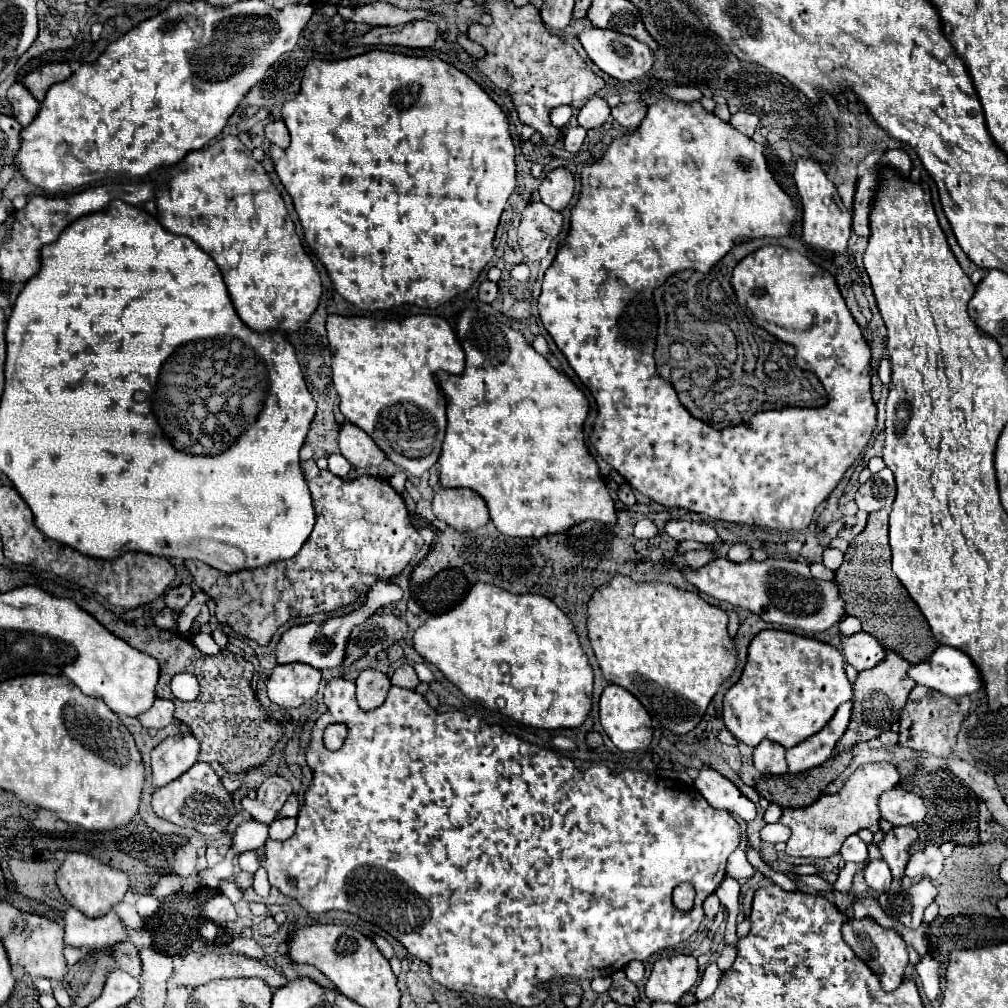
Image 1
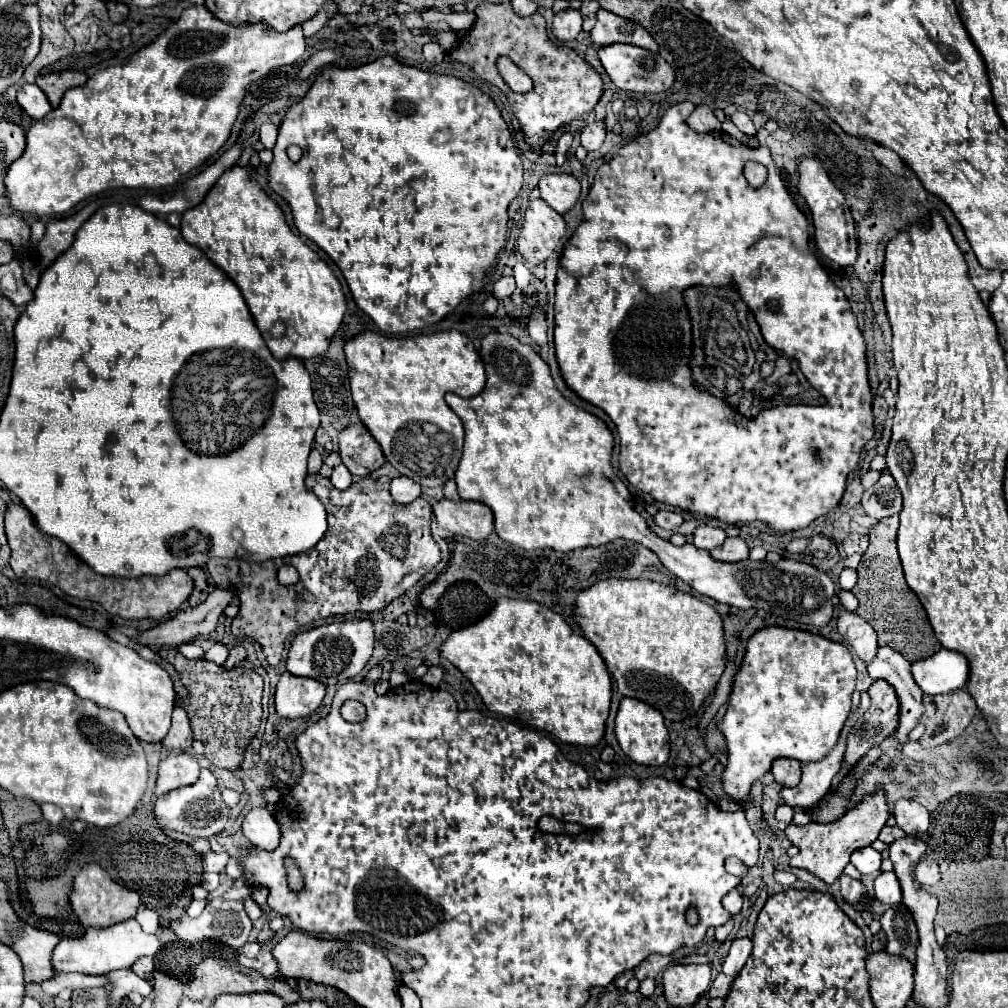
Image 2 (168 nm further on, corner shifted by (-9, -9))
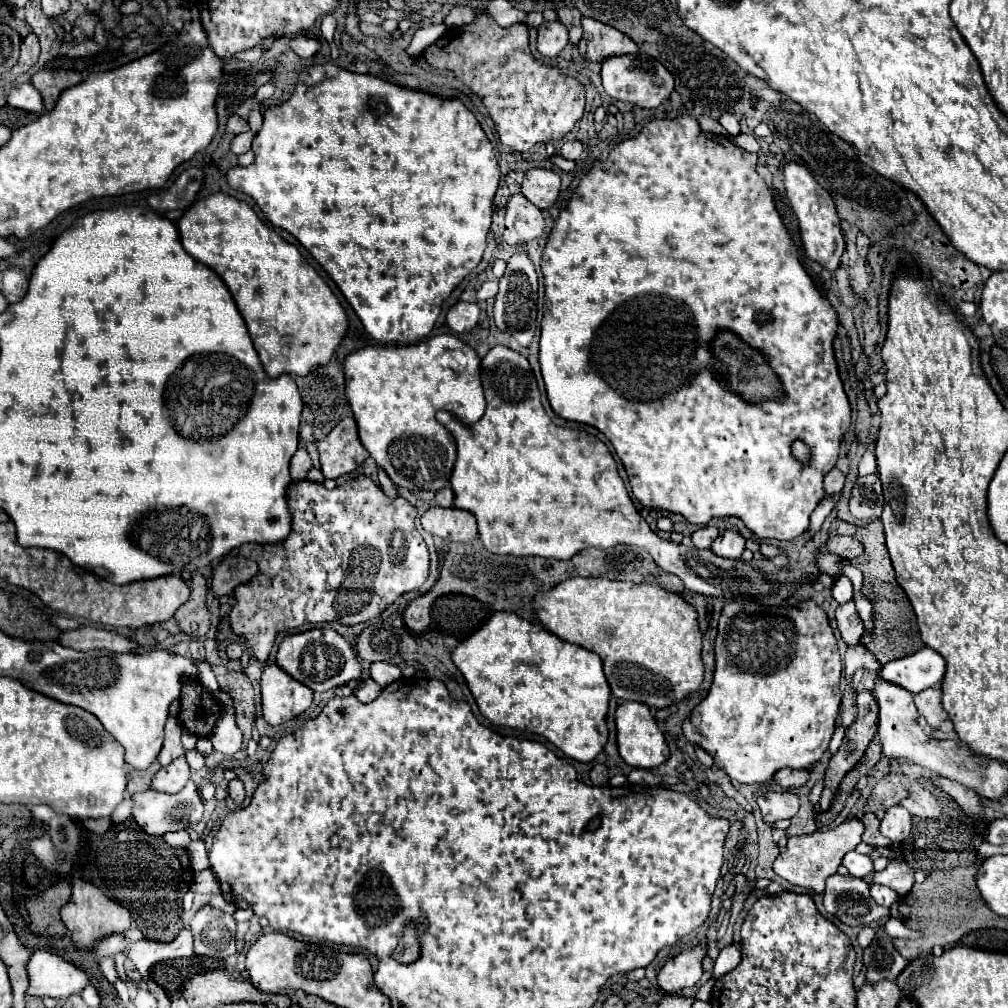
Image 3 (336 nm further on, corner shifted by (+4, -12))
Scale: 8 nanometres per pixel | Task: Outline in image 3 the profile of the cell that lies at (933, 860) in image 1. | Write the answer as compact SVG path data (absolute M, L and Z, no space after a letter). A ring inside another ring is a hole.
M890 859L888 867L874 875L874 883L892 887L896 893L906 895L914 885L914 869L910 869L902 859Z

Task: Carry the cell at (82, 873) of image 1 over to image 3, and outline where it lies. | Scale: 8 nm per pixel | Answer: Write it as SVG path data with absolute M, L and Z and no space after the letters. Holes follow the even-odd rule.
M74 879L72 881L72 897L70 901L60 909L62 921L66 925L66 929L70 931L70 937L76 945L90 949L92 943L108 933L124 933L130 927L130 911L126 907L122 907L120 903L112 901L110 897L106 897L96 885L92 885L90 881L84 879Z

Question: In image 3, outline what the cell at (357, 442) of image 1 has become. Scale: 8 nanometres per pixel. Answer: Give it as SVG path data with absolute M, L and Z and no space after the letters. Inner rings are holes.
M352 417L342 419L326 439L318 441L320 451L320 469L326 479L338 479L346 473L352 473L368 459L368 451L358 439L356 421Z

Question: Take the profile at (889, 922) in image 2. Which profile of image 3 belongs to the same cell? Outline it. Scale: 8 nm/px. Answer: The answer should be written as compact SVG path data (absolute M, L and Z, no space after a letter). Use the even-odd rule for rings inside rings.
M884 925L876 927L876 937L870 947L864 949L864 965L866 965L866 981L876 983L882 979L896 981L898 975L906 969L908 961L894 947L892 937L884 931Z

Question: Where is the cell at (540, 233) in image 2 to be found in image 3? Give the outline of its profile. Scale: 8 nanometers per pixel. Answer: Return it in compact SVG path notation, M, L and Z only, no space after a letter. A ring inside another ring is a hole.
M522 193L510 195L506 203L504 243L526 245L538 239L544 233L544 227L544 215L534 203L530 203Z

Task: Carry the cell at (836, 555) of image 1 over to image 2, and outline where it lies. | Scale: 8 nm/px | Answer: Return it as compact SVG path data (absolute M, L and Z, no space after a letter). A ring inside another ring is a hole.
M845 568L845 570L841 572L841 576L839 576L839 586L841 586L843 590L851 590L855 584L857 584L857 572Z

